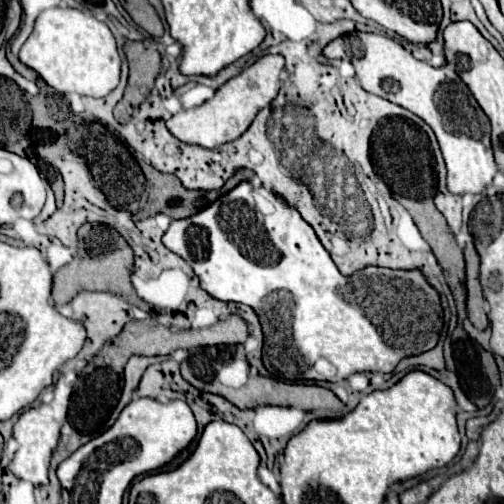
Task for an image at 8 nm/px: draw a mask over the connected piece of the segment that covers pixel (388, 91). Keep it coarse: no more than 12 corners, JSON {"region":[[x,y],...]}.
{"region":[[392,37],[330,41],[368,93],[432,127],[450,193],[498,171],[490,121],[450,63],[418,61]]}

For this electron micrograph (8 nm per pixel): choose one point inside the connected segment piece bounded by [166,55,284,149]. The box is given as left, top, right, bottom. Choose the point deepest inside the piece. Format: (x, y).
(224, 117)

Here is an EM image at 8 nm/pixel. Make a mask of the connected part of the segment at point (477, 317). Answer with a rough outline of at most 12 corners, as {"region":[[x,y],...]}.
{"region":[[472,243],[464,247],[468,319],[480,331],[488,327],[478,279],[480,259]]}

